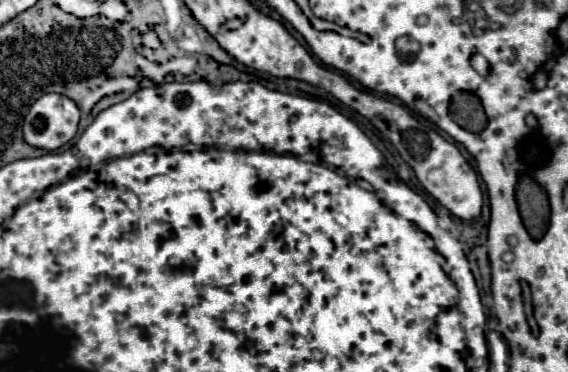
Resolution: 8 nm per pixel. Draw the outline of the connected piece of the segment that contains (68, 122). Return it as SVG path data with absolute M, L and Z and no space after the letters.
M46 93L28 111L22 133L26 143L46 151L66 145L78 131L78 105L60 93Z

